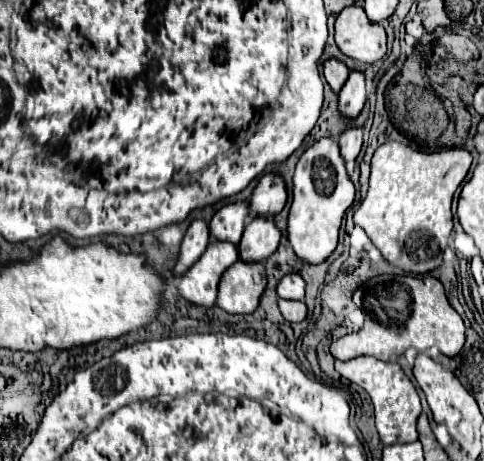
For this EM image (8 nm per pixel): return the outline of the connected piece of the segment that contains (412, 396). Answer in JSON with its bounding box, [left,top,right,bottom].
[336,357,422,445]

